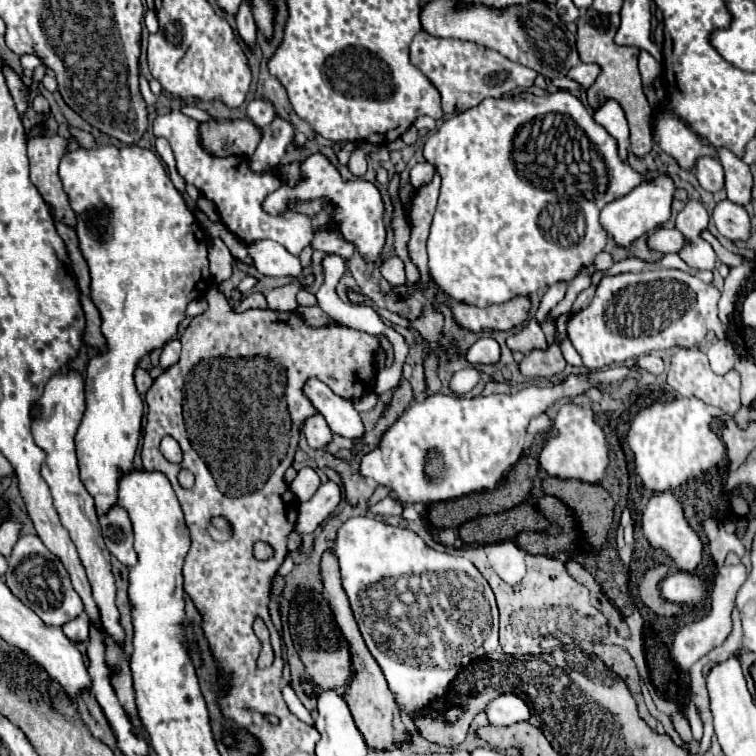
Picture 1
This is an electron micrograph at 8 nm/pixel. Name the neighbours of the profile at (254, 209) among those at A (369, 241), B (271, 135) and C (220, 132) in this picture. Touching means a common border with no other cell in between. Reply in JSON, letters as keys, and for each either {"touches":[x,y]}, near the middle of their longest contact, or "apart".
{"A":{"touches":[263,201]},"B":{"touches":[256,172]},"C":{"touches":[214,154]}}

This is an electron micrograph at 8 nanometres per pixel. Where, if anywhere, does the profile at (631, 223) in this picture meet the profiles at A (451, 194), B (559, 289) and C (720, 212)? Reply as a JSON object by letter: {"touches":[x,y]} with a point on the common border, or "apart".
{"A":{"touches":[610,202]},"B":"apart","C":"apart"}

